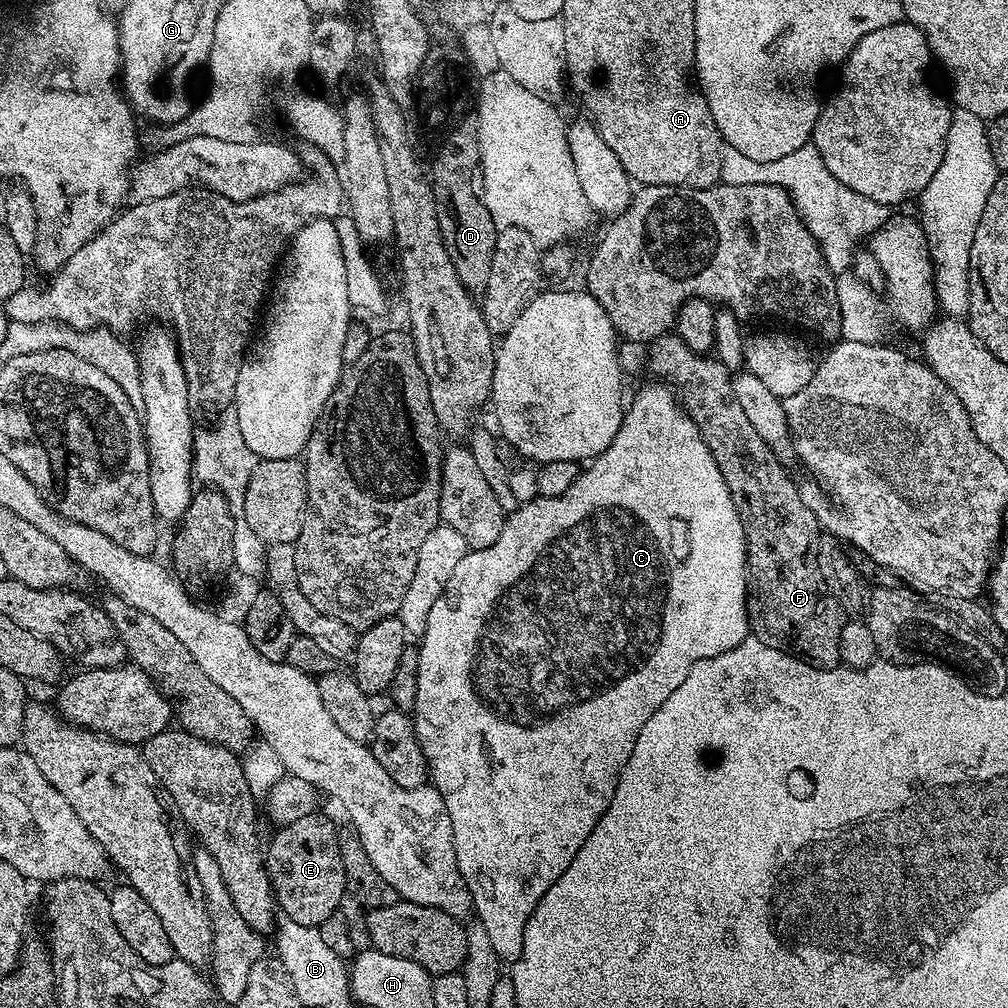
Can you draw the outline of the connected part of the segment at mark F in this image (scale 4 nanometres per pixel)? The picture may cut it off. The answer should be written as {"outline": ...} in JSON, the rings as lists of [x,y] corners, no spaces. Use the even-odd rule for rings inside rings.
{"outline":[[[675,334],[659,336],[658,339],[651,341],[647,351],[647,371],[652,371],[656,375],[653,377],[659,378],[663,383],[674,389],[684,411],[698,426],[706,446],[710,446],[710,454],[714,454],[714,458],[718,462],[718,470],[722,470],[722,478],[726,478],[726,486],[734,498],[734,506],[744,523],[744,541],[748,551],[748,623],[755,639],[761,644],[768,645],[769,649],[779,650],[788,656],[797,656],[799,660],[804,660],[814,668],[823,670],[825,668],[837,667],[840,664],[840,639],[842,638],[842,630],[846,623],[846,613],[842,605],[836,601],[836,595],[825,584],[824,575],[821,574],[820,567],[818,566],[818,542],[822,535],[820,520],[808,509],[808,504],[800,497],[800,492],[796,489],[795,482],[788,477],[787,470],[780,465],[783,464],[781,457],[775,456],[772,453],[772,448],[766,446],[766,442],[762,442],[761,436],[758,435],[758,430],[754,430],[752,423],[747,420],[746,413],[743,412],[741,404],[738,403],[738,398],[734,398],[733,373],[723,365],[721,360],[709,358],[707,355],[690,350],[690,346],[686,346],[686,342],[682,342],[682,338]]]}

